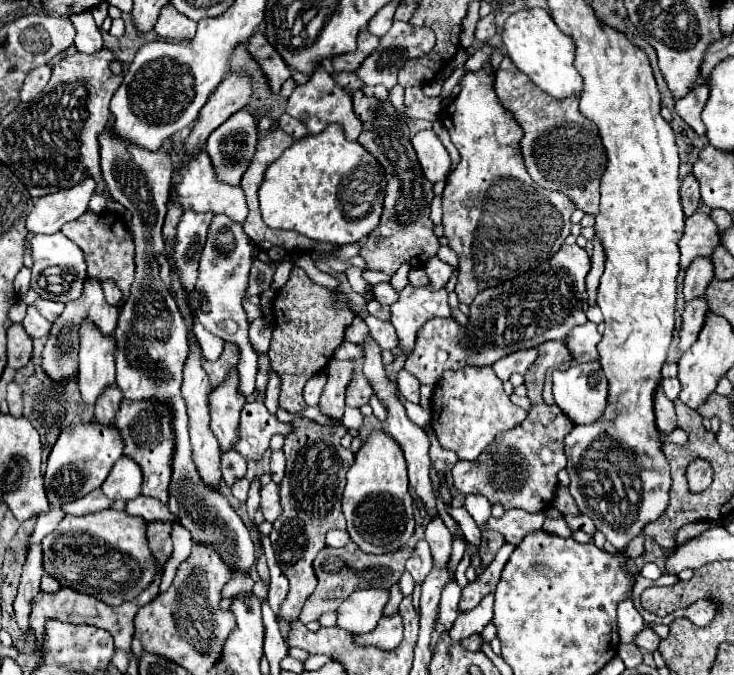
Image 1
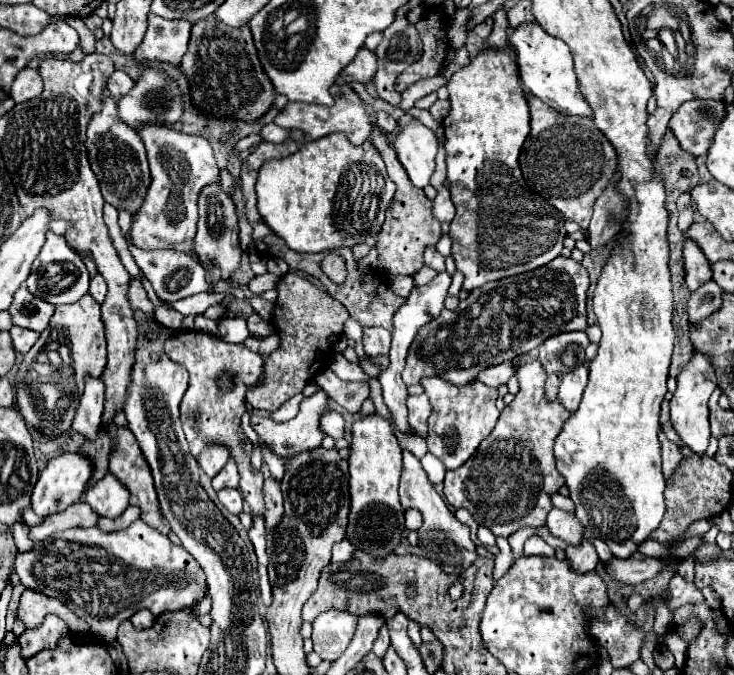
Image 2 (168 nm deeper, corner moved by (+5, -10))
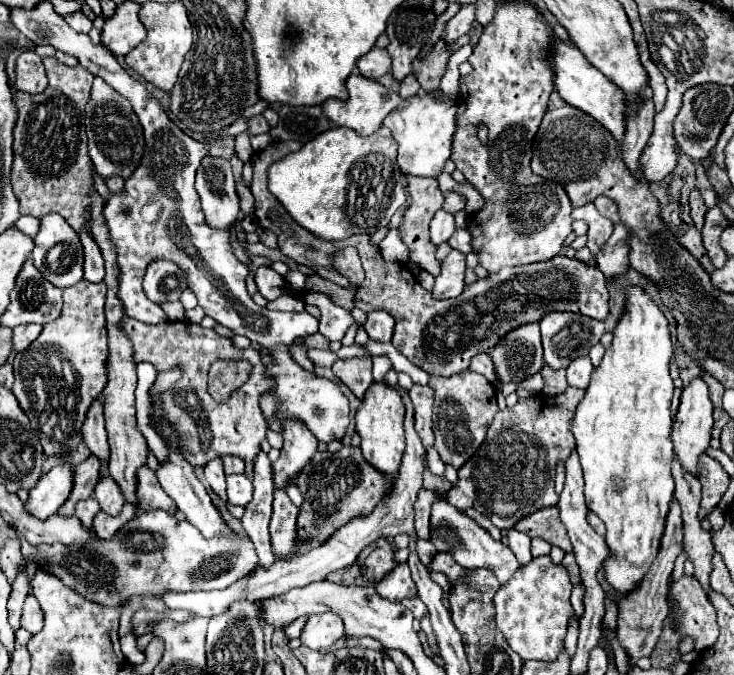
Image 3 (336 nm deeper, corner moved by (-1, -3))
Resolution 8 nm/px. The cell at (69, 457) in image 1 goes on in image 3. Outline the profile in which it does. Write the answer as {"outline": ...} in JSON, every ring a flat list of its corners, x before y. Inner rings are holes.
{"outline":[[65,463,65,465,53,467,49,473,41,475,39,483,35,485,35,489,29,491,29,499,25,501,25,511,29,515,33,515,35,519,41,519,43,521,43,519,47,519,47,517,51,517,51,515,55,515,59,511,59,507,69,497,71,489,73,489,73,469,71,469,71,465]]}

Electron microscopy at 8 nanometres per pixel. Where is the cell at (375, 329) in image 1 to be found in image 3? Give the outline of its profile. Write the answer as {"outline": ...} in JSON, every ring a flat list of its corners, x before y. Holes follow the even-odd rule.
{"outline":[[371,311,367,315,367,321,363,325,363,329,369,333,371,339,377,339,377,341,391,341,393,337,393,317,385,311]]}

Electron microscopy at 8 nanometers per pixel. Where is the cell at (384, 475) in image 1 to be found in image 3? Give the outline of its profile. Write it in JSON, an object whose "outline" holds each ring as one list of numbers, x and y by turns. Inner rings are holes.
{"outline":[[383,381,371,383,371,387,367,389,367,393,361,401,361,407,357,409,355,419,357,419,357,433,361,435,363,457,373,467,377,467,385,475,389,475,393,481,397,475,401,457,403,457,403,449,405,449,405,431,403,431,405,407,403,407,403,399,401,399,399,391,391,389]]}

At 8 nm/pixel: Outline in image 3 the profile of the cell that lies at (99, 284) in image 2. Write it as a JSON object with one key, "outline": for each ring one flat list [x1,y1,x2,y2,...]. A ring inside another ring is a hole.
{"outline":[[83,225,83,229,79,231,79,239,83,245,83,253,85,253,85,263,83,263,83,279,91,281,91,283,101,283,103,275,105,275,105,261,103,255,99,251,99,245,95,243,89,225]]}

